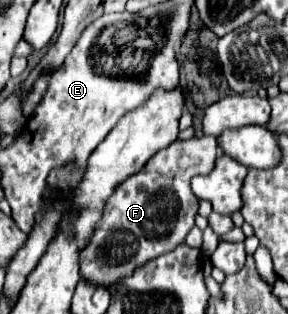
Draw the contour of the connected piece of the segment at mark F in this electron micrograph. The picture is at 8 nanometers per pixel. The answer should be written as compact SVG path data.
M202 136L202 138L190 138L190 140L178 138L174 140L174 144L170 144L162 152L156 152L140 172L136 172L134 176L118 184L118 188L114 188L112 196L106 200L102 208L102 218L96 224L94 234L90 236L88 244L80 250L80 278L94 286L112 288L122 278L130 276L136 268L180 246L186 234L192 230L194 216L198 212L198 198L192 196L190 180L196 174L210 172L210 168L214 168L216 158L218 158L218 144L214 136Z

